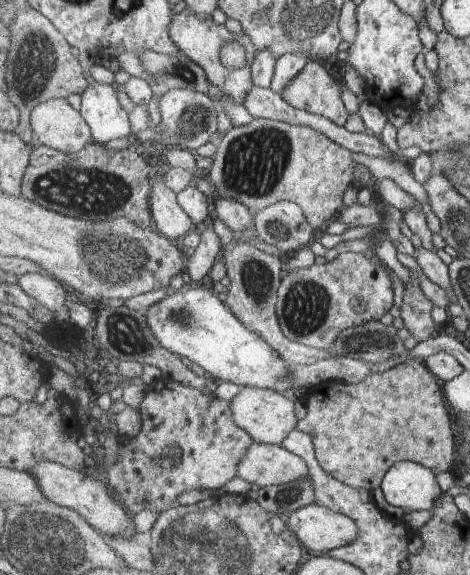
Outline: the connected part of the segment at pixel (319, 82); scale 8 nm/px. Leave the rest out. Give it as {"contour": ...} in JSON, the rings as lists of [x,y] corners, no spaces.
{"contour":[[[311,59],[297,78],[291,80],[291,84],[279,94],[283,100],[286,100],[291,106],[301,110],[306,110],[311,114],[321,115],[334,122],[337,126],[345,127],[350,118],[345,102],[341,98],[341,88],[339,84],[333,80],[333,76],[327,72],[321,59]]]}

